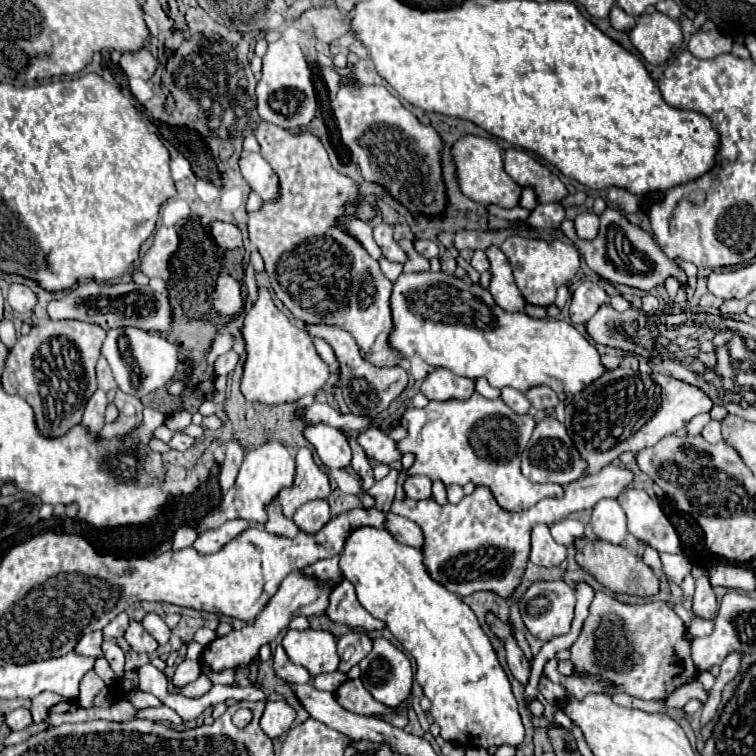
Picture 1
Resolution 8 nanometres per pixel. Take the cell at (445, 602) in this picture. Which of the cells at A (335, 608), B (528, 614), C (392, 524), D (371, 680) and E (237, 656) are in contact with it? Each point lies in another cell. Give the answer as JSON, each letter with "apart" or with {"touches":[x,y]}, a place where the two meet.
{"A":{"touches":[362,605]},"B":"apart","C":{"touches":[399,541]},"D":{"touches":[406,653]},"E":{"touches":[340,566]}}

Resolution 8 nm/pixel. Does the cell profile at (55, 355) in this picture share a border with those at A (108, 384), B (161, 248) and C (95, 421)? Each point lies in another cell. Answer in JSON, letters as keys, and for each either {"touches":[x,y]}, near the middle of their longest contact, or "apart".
{"A":{"touches":[95,372]},"B":"apart","C":{"touches":[86,404]}}

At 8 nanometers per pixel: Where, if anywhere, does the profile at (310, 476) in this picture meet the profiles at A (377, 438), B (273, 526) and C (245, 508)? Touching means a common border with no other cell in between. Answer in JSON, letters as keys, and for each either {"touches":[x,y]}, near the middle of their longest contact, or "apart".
{"A":"apart","B":{"touches":[282,509]},"C":{"touches":[293,479]}}

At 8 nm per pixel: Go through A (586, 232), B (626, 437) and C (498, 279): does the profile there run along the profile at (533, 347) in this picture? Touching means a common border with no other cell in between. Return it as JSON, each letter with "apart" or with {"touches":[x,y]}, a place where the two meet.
{"A":"apart","B":{"touches":[590,383]},"C":{"touches":[500,306]}}

